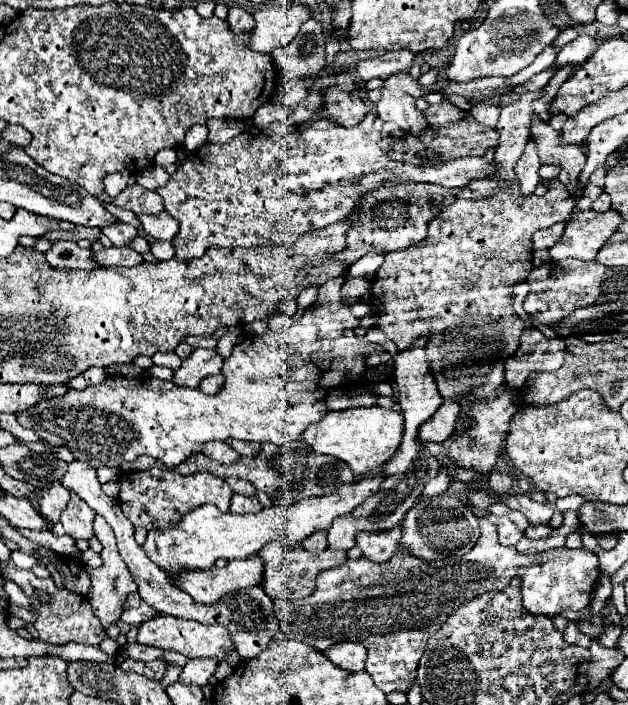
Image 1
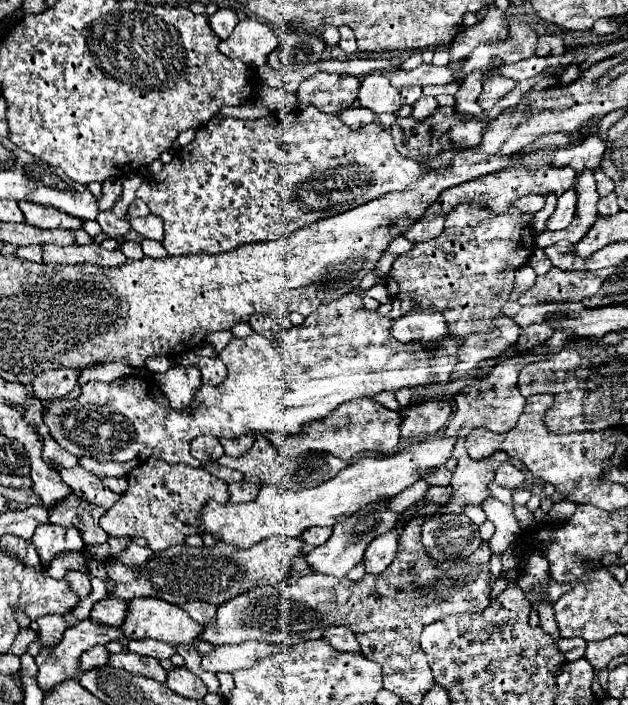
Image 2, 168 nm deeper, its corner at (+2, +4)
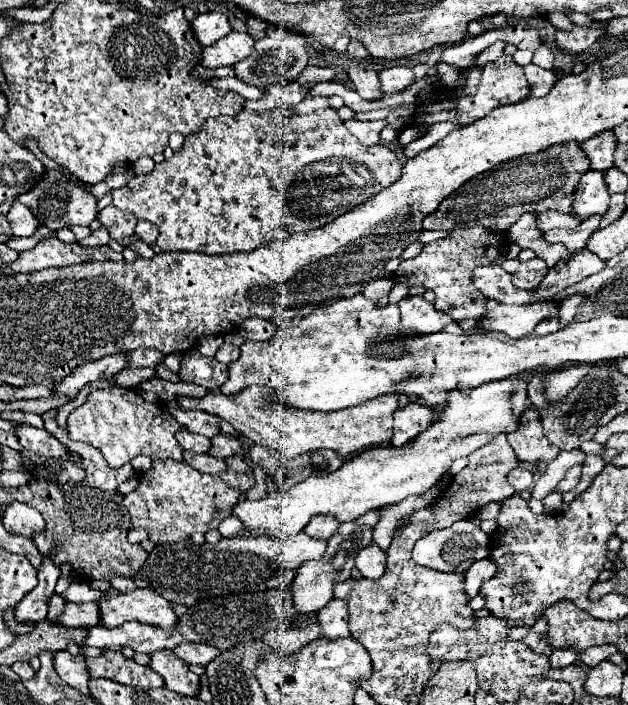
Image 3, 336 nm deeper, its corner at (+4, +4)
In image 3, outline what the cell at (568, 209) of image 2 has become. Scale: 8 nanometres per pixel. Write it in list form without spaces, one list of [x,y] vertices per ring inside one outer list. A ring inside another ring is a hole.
[[[587,171],[573,193],[573,217],[585,219],[595,213],[603,215],[609,207],[609,193],[605,189],[603,173]]]

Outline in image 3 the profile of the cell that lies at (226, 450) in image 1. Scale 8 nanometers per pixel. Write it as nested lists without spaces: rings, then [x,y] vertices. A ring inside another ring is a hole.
[[[179,431],[177,433],[177,441],[181,443],[181,447],[189,453],[209,453],[211,449],[211,441],[203,435],[195,435],[195,433],[189,433],[189,431]]]

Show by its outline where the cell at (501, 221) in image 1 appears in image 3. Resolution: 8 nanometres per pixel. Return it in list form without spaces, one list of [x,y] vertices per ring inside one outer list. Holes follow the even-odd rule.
[[[469,227],[469,229],[453,229],[447,237],[437,239],[421,249],[415,259],[407,259],[399,263],[399,269],[393,273],[395,283],[405,283],[409,287],[421,285],[435,293],[435,307],[447,315],[451,315],[465,333],[473,333],[479,329],[481,317],[487,313],[487,301],[479,289],[473,285],[473,269],[479,265],[491,265],[505,253],[503,235],[495,235],[485,227]]]

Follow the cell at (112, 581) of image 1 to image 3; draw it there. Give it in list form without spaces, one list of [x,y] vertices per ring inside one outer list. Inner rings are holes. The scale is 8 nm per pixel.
[[[49,409],[43,413],[43,419],[45,419],[45,429],[55,435],[67,449],[73,449],[75,453],[81,455],[81,463],[85,465],[85,481],[91,485],[91,487],[97,487],[105,493],[115,493],[119,483],[123,483],[125,479],[133,477],[133,465],[131,463],[125,463],[123,467],[109,467],[107,461],[101,457],[101,453],[97,449],[93,449],[91,445],[85,445],[85,443],[77,443],[77,441],[71,441],[67,431],[65,429],[59,429],[55,425],[55,413],[57,409]]]

